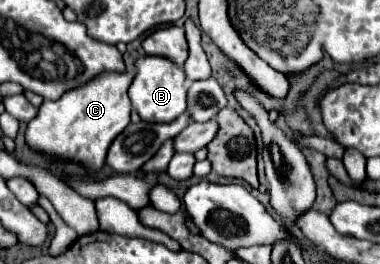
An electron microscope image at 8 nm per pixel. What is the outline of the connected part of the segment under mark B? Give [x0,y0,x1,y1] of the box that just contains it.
[130,56,186,122]

